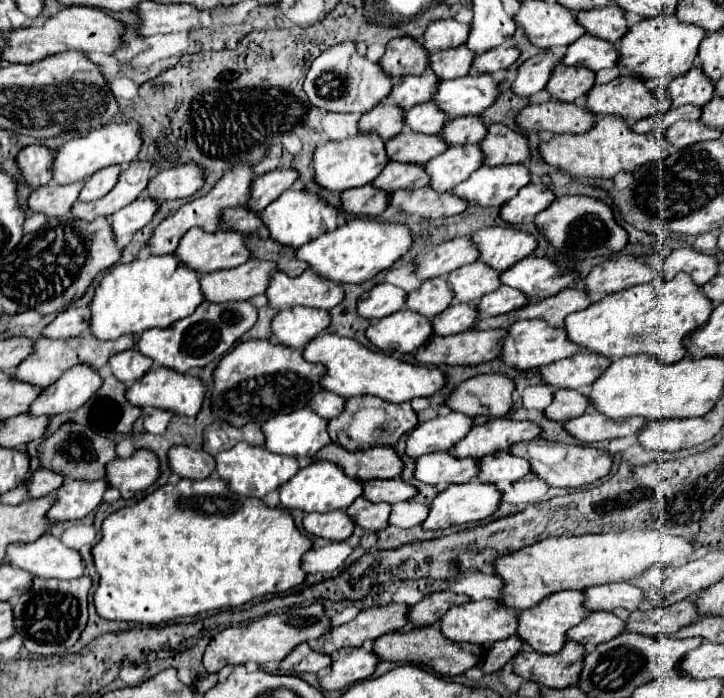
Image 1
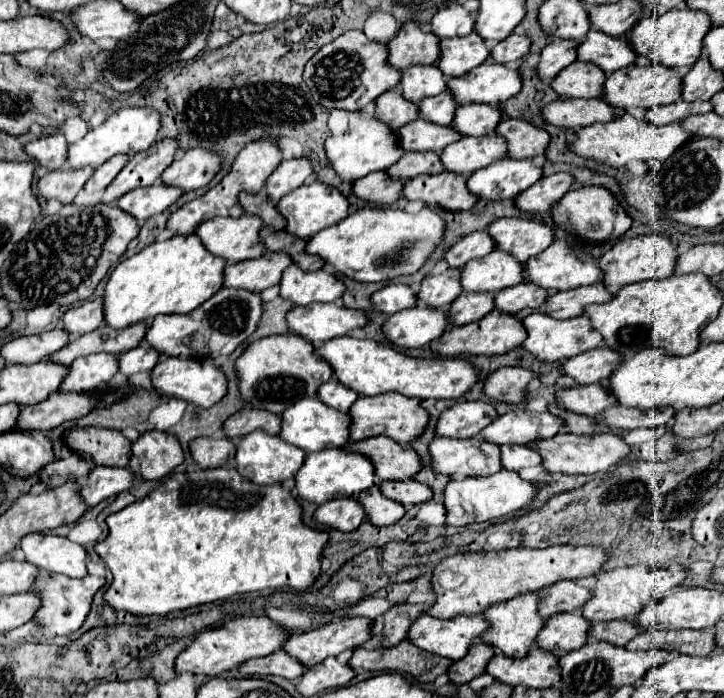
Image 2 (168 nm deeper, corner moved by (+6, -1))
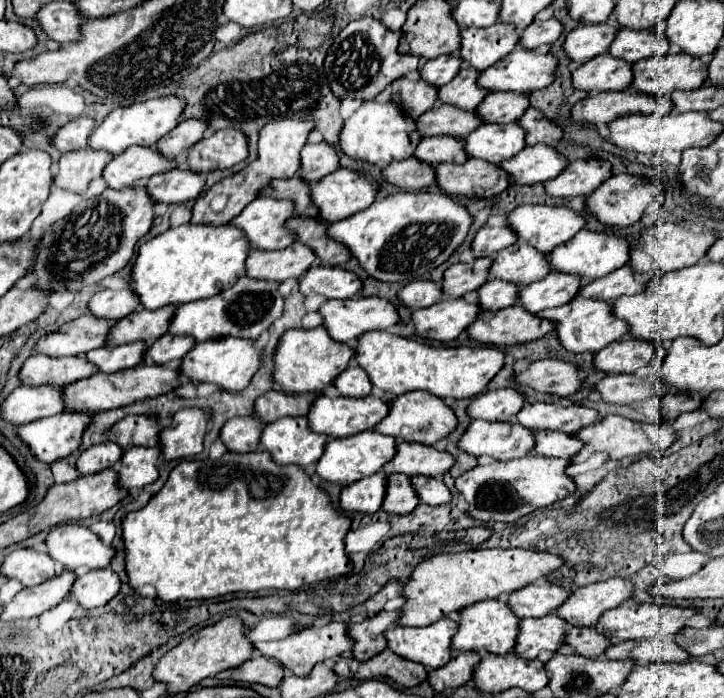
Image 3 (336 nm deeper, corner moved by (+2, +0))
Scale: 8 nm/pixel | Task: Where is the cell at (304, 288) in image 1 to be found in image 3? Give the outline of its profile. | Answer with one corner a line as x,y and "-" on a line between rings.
310,267
304,277
300,277
300,291
304,295
320,293
328,299
348,299
362,291
362,279
340,267

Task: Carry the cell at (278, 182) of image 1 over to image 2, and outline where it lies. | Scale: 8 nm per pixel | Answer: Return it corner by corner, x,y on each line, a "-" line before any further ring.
296,158
296,160
284,160
270,176
268,182
264,184
264,194
272,198
272,202
278,202
282,196
292,192
294,188
302,186
306,178
312,176
312,166
306,158

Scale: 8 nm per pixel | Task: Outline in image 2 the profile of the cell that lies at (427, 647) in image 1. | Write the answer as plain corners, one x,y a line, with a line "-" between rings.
402,640
398,646
392,648
356,648
354,656
350,660
350,666
372,670
372,672
406,672
414,676
418,682
434,682
440,674
448,672
448,664
452,660
440,658
436,654
428,654
420,650
418,646
412,646
412,642

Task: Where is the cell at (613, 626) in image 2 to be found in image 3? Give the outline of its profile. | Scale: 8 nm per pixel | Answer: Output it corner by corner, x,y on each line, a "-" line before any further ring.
568,627
564,643
570,645
576,651
576,655
582,657
600,657
610,645
610,641
594,627

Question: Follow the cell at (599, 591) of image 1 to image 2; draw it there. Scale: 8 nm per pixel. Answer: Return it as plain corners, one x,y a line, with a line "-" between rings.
556,582
544,590
540,590
540,594
544,596
542,604
540,604
540,614
544,618
558,614
558,612
578,612
582,610
584,602
588,602
588,598
592,598
592,590
580,586
578,582

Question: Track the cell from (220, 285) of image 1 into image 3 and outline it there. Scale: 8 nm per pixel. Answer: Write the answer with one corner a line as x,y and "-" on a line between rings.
296,241
280,251
252,251
246,259
246,271
248,277
254,279
286,281
290,277
302,277
314,261
316,253
312,253
312,249
304,243

